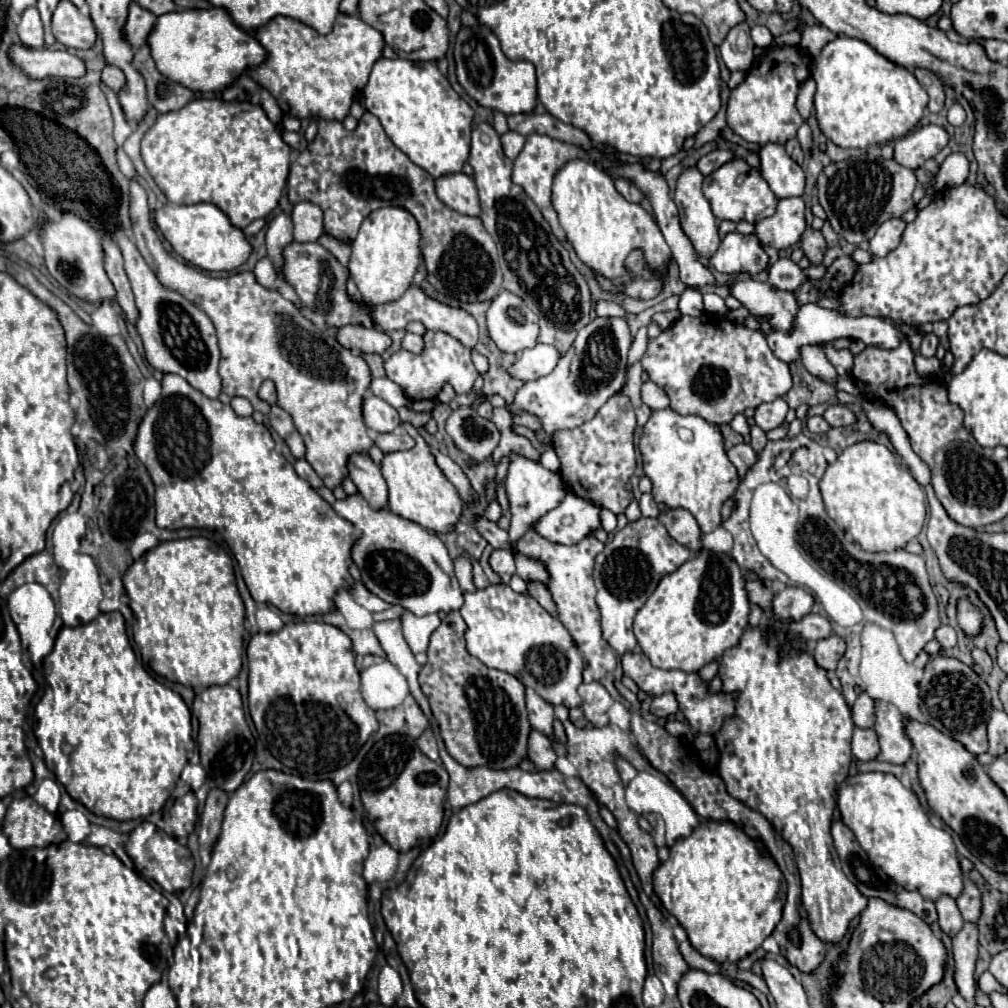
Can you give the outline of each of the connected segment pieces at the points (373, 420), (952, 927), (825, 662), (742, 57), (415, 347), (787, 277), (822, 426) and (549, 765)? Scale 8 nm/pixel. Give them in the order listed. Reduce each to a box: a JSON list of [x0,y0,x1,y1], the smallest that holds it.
[[362,394,400,432],[936,894,964,936],[814,634,846,670],[720,22,754,70],[402,334,424,352],[768,258,806,290],[806,416,832,432],[528,730,556,770]]

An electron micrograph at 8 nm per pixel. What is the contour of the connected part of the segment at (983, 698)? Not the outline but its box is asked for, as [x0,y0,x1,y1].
[920,656,992,756]

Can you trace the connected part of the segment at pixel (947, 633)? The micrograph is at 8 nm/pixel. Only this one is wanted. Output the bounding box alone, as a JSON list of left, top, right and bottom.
[936,626,956,650]

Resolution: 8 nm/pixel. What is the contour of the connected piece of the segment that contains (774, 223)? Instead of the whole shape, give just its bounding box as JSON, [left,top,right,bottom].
[756,198,806,250]

